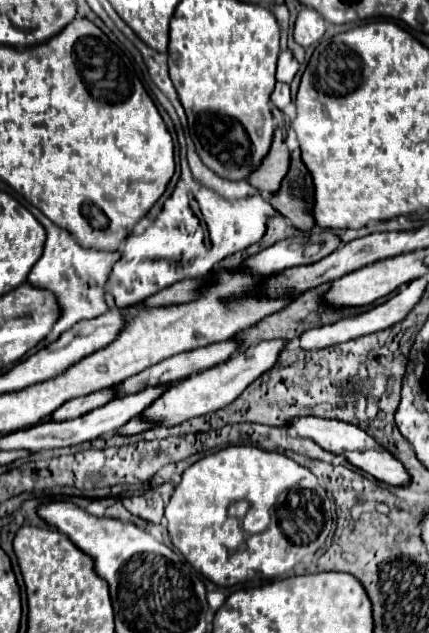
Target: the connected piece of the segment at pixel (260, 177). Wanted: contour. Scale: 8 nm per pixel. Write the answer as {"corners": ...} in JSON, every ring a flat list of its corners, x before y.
{"corners":[[277,128,273,136,273,144,269,148,269,154,263,158,263,162,249,174,249,184,255,186,259,192,273,194,277,192,283,176,289,170,289,150,285,146,285,134,283,128]]}

